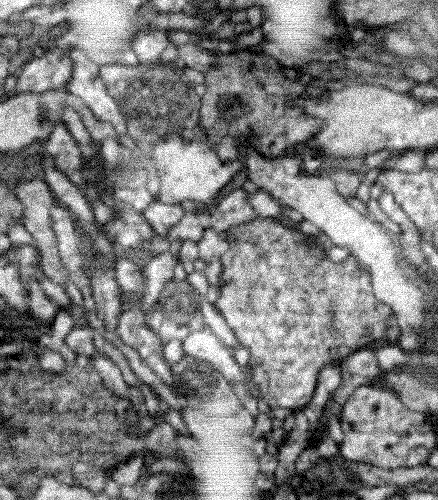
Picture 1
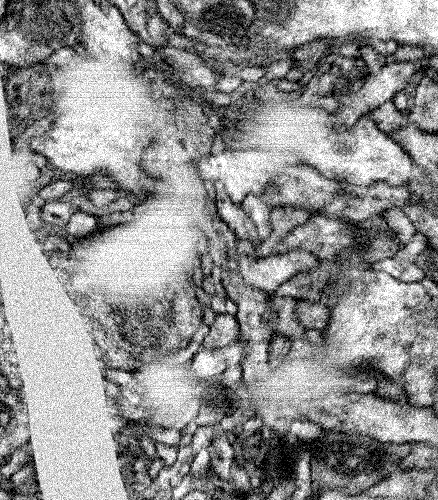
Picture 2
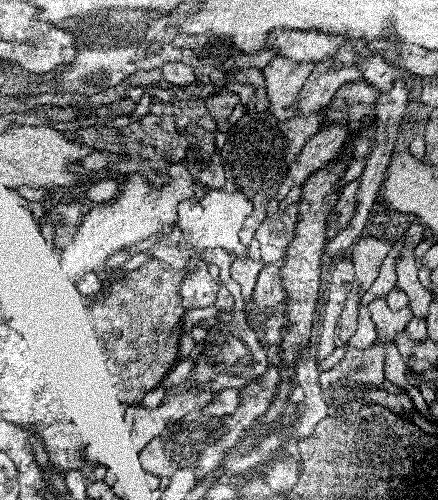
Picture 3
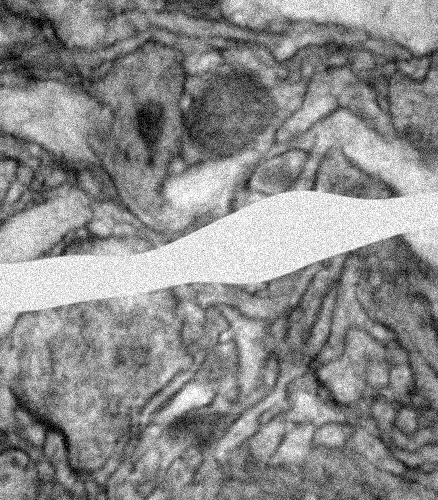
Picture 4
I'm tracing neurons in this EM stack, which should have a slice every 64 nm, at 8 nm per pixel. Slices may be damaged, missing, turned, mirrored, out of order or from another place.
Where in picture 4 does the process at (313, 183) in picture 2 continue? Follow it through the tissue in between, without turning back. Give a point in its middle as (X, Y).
(274, 176)

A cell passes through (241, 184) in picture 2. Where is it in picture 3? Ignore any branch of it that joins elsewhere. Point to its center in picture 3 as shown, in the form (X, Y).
(215, 222)

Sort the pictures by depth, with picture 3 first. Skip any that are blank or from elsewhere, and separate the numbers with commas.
3, 1, 4, 2

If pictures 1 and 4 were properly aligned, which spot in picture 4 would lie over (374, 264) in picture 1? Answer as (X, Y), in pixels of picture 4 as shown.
(17, 255)

